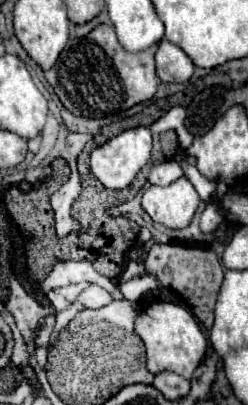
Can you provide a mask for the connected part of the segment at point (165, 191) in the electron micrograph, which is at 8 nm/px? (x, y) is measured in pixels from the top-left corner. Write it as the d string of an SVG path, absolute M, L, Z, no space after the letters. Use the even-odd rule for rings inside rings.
M180 177L166 187L150 185L142 195L142 209L154 223L170 229L186 227L192 221L198 203L200 197L186 177Z

